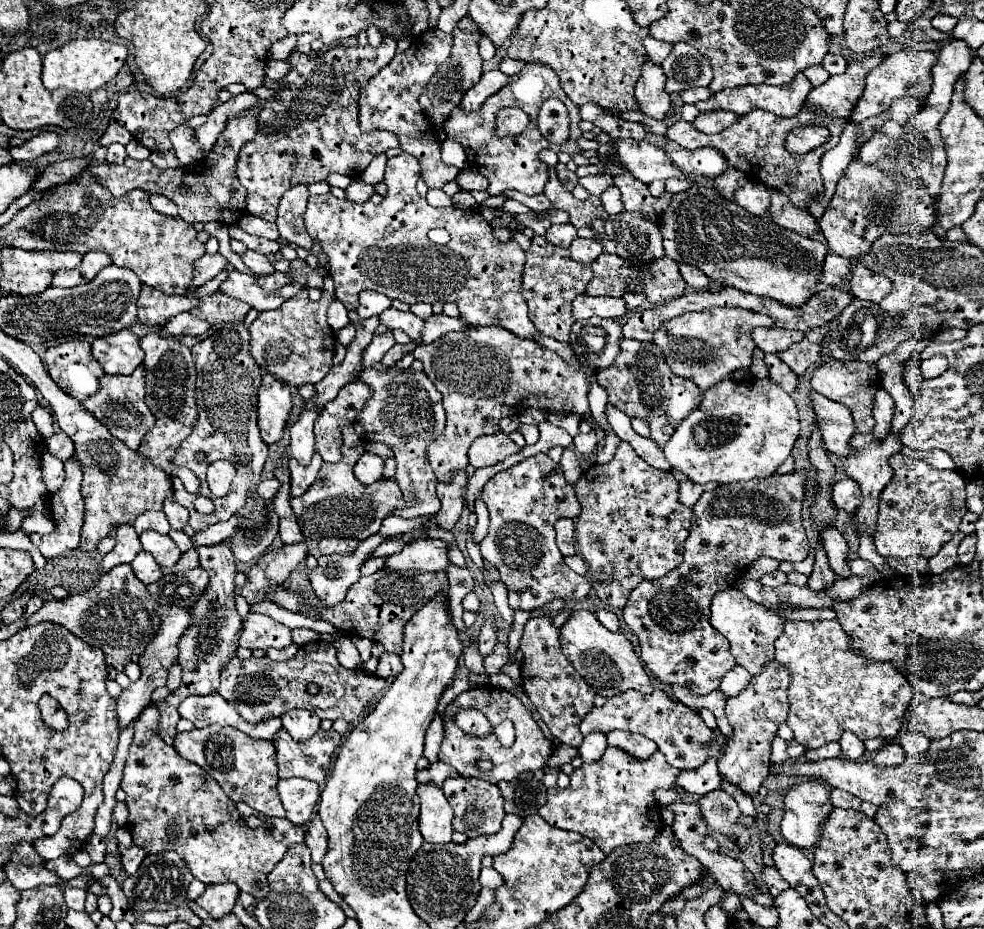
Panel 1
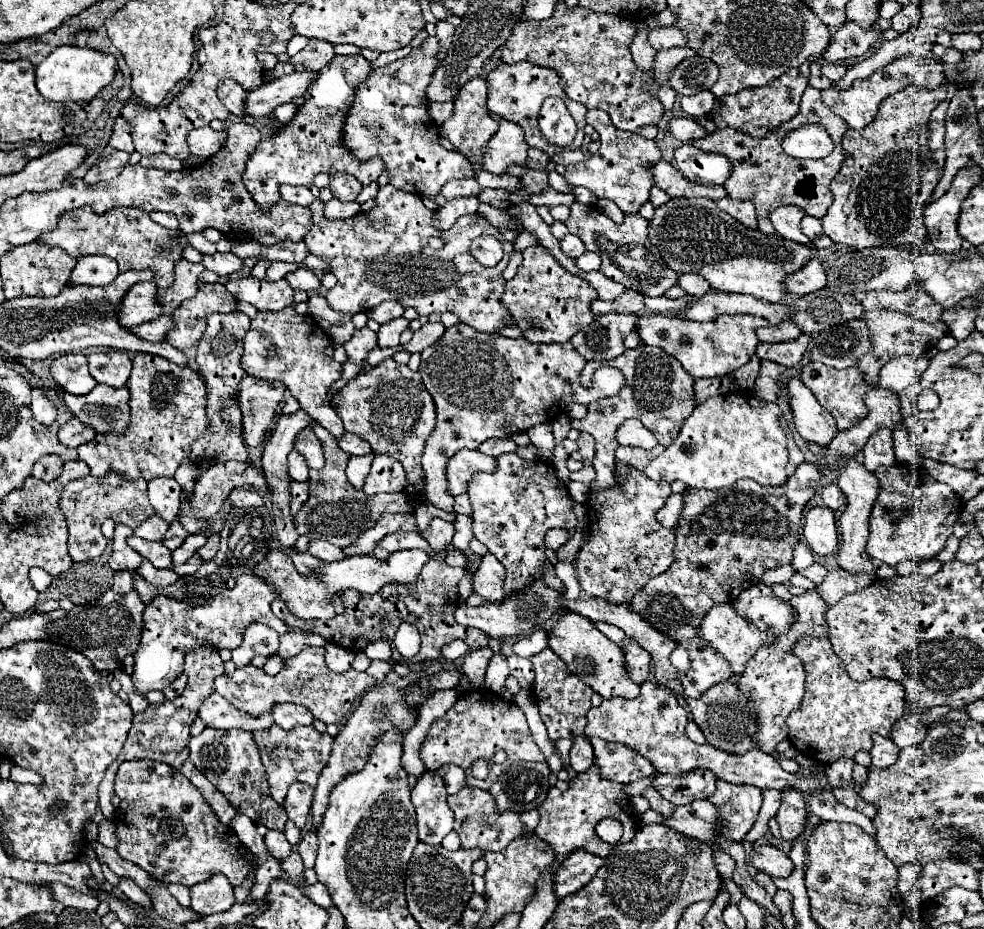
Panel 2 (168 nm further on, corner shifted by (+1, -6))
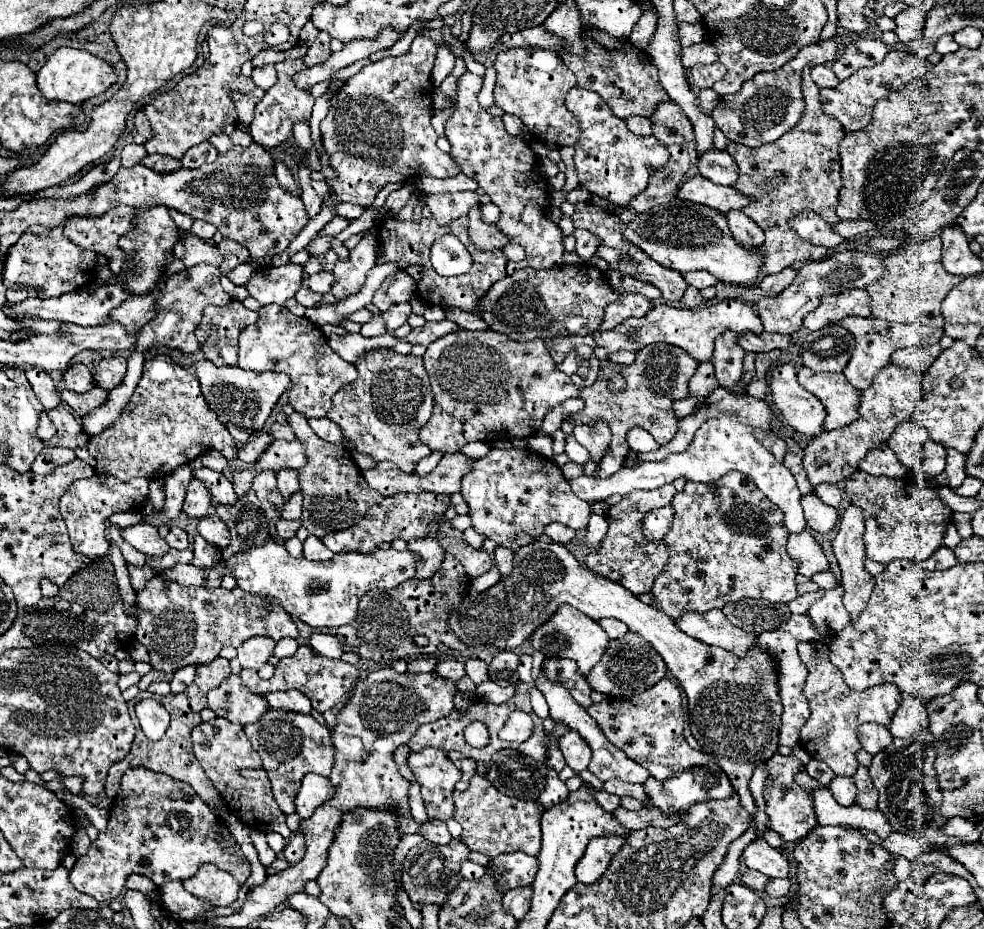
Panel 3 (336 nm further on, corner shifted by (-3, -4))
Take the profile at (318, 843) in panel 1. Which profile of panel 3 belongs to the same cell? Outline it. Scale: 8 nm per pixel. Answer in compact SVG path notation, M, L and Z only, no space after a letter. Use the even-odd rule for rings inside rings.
M294 833L288 841L288 845L284 847L284 855L290 863L296 863L296 861L302 861L306 853L306 837L304 833Z

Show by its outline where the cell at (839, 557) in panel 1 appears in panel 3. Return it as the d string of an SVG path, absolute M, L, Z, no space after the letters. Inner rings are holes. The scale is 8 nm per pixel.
M806 495L802 497L802 509L804 509L804 517L806 517L806 523L812 531L820 533L820 535L828 535L836 521L838 521L838 515L836 515L836 509L822 503L818 497L814 495Z

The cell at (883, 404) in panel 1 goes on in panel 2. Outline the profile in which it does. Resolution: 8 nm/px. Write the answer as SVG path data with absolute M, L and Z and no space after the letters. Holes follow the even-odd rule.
M880 429L874 435L870 435L862 453L864 453L862 465L872 473L880 465L884 465L884 467L894 465L896 455L894 455L894 449L892 449L892 431L890 429Z

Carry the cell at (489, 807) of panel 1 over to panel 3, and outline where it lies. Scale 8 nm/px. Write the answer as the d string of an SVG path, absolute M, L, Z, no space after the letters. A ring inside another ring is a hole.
M474 775L466 791L454 791L454 819L462 825L460 841L468 845L470 851L484 853L486 857L496 857L500 853L524 851L528 855L538 855L540 851L540 815L538 803L522 801L500 793L486 777Z

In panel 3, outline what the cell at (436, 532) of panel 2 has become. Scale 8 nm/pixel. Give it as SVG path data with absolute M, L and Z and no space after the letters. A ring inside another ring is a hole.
M430 523L430 535L422 537L422 539L412 539L408 543L408 549L420 555L420 563L418 563L418 573L416 579L430 579L434 571L440 569L442 561L444 561L444 549L440 545L438 537L438 525Z

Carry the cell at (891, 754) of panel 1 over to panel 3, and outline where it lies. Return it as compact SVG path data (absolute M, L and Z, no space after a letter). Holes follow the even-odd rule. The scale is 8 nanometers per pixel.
M866 723L860 729L860 743L862 743L862 749L866 749L870 755L876 755L892 743L892 735L886 727L878 723Z

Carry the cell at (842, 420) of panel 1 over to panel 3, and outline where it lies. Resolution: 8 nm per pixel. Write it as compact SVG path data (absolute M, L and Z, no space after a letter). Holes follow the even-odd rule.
M778 365L772 369L770 377L772 397L782 415L782 419L798 433L806 437L816 437L824 429L826 409L796 381L796 369L792 365Z

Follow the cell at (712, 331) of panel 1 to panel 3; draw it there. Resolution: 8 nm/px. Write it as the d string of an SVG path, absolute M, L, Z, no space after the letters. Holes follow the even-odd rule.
M726 299L708 307L698 307L698 309L682 309L682 307L674 307L674 305L654 305L646 317L640 319L630 319L624 321L622 325L618 325L618 329L612 329L610 333L602 333L598 335L598 345L608 349L610 353L620 351L620 349L630 349L630 351L640 351L642 347L650 345L650 343L670 343L674 347L682 347L690 357L694 357L698 363L712 363L714 361L714 341L718 335L722 335L724 331L734 331L736 335L742 335L746 331L752 333L762 333L762 321L756 313L756 309L752 305L746 305L742 301L734 301L734 299Z

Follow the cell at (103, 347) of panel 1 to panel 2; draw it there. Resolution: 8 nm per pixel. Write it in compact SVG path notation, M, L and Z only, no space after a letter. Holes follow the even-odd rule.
M126 351L92 353L88 355L88 367L90 375L98 383L106 383L110 387L124 387L132 371L132 361Z

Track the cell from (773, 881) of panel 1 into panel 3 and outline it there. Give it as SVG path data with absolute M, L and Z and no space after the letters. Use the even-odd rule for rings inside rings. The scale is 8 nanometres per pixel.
M748 871L748 873L744 873L744 875L740 877L740 881L742 881L746 887L754 889L754 891L764 891L764 887L766 887L766 883L768 883L770 879L768 879L766 875L758 873L758 871Z

